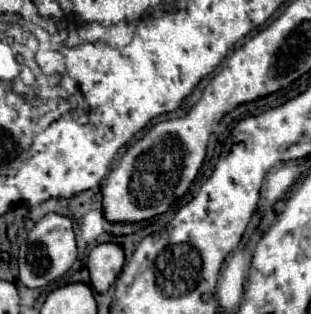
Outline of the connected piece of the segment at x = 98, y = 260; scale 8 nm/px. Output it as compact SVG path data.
M98 244L88 256L90 282L96 292L106 292L124 264L124 250L118 244Z

